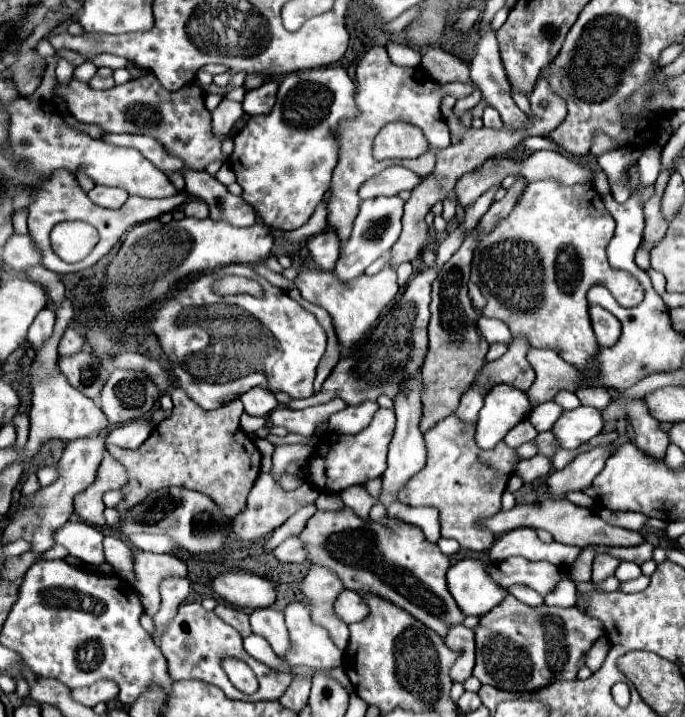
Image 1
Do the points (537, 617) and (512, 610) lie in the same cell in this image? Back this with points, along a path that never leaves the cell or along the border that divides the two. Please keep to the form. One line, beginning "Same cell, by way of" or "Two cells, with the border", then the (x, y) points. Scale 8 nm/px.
Same cell, by way of (525, 610)

